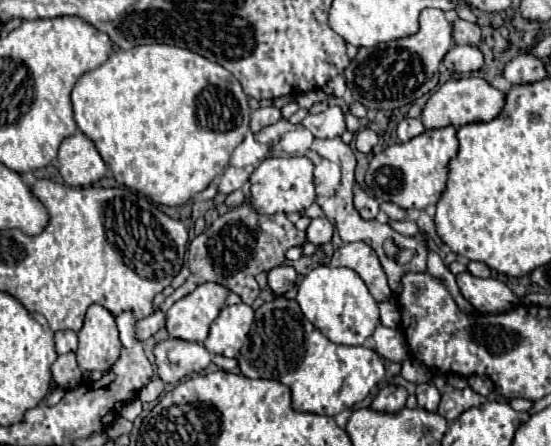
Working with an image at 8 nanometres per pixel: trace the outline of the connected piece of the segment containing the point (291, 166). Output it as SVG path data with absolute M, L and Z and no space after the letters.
M306 156L266 158L250 176L250 204L264 214L298 214L316 202L314 192L314 164Z

